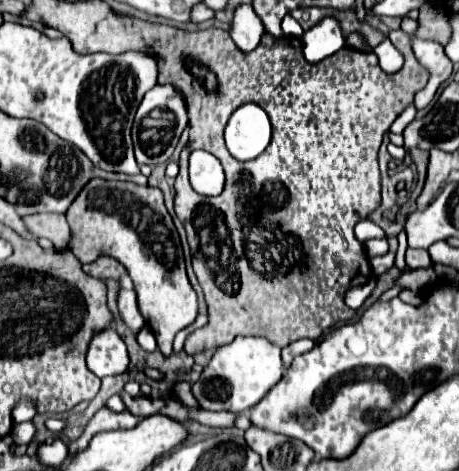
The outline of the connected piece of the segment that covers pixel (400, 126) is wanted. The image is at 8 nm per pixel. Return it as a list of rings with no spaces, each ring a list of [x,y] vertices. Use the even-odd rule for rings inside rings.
[[[410,104],[408,108],[404,108],[404,112],[396,118],[396,122],[390,126],[390,132],[394,132],[394,134],[402,134],[402,130],[416,118],[416,106],[414,104]]]

